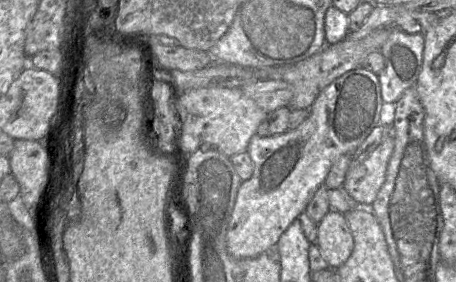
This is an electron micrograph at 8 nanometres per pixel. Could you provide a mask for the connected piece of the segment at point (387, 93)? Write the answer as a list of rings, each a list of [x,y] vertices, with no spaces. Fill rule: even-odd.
[[[398,27],[392,29],[380,50],[385,60],[385,67],[378,74],[383,103],[396,103],[406,89],[415,86],[422,68],[424,39],[423,33],[406,33]]]

